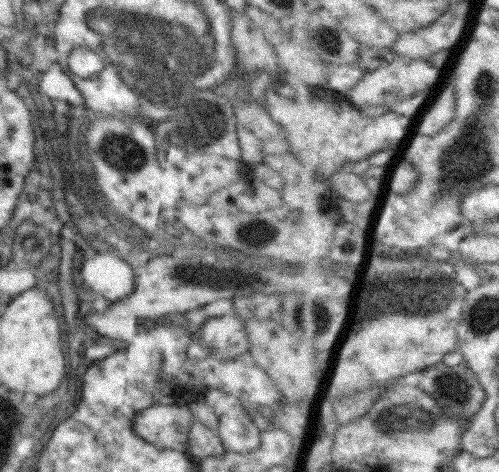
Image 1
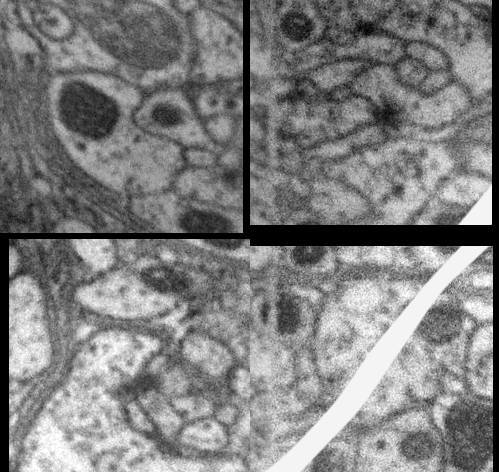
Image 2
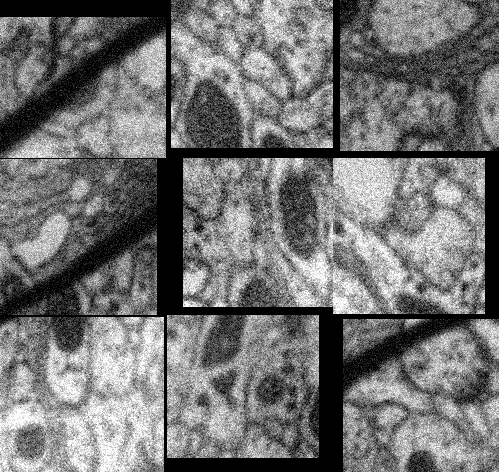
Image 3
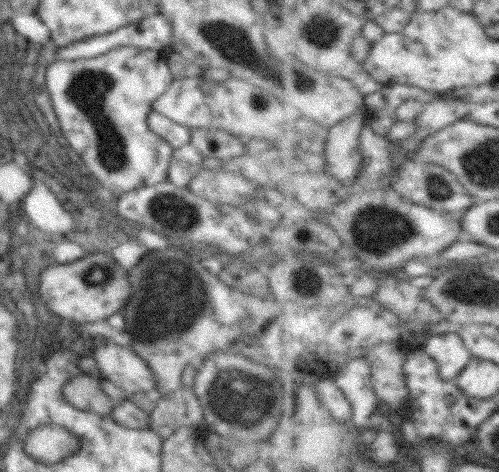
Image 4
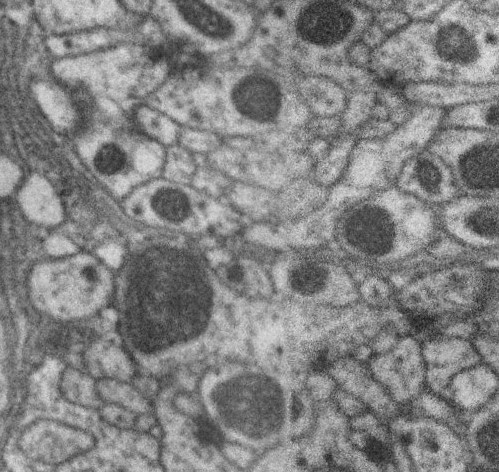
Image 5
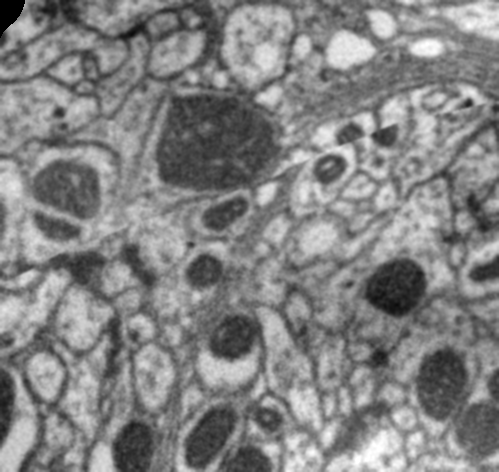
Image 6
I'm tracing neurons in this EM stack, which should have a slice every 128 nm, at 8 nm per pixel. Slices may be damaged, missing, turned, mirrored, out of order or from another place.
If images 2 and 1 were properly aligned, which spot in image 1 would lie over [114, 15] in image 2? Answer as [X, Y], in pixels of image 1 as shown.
[140, 47]

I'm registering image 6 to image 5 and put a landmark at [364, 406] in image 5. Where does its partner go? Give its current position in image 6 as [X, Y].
[66, 277]

